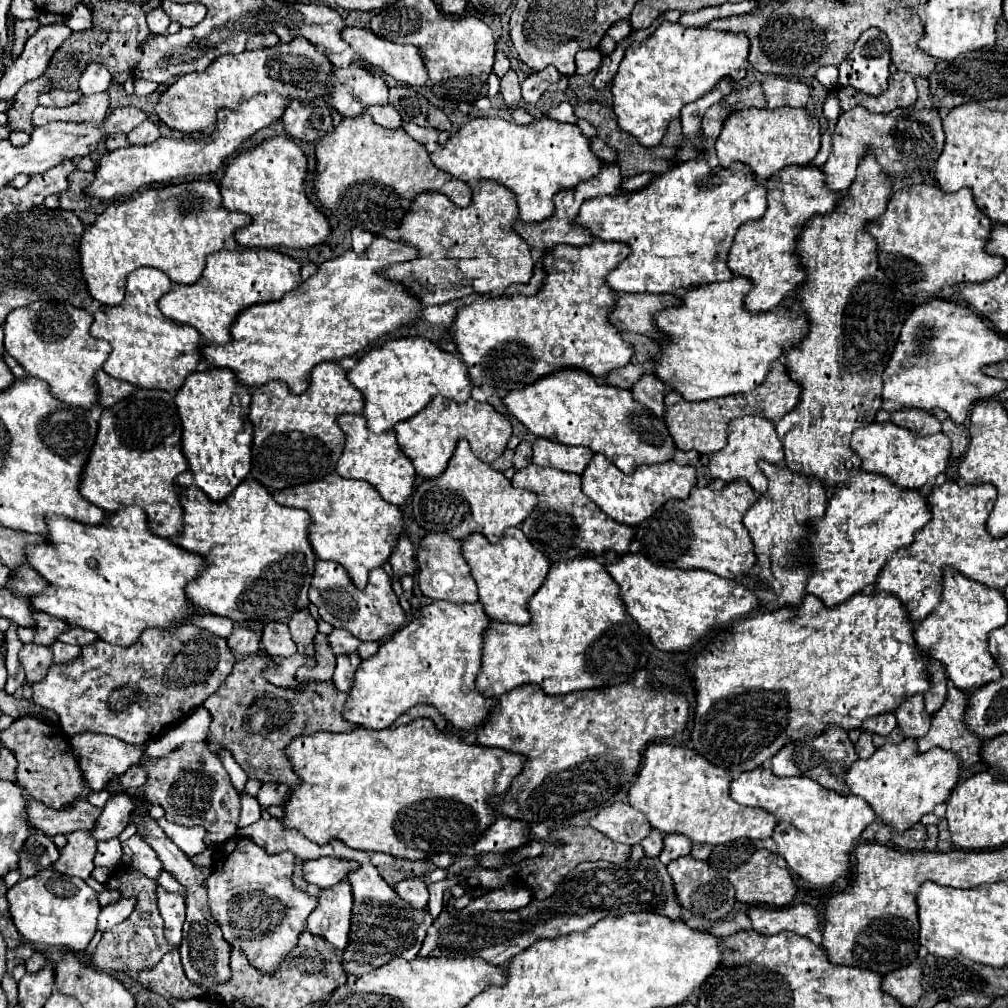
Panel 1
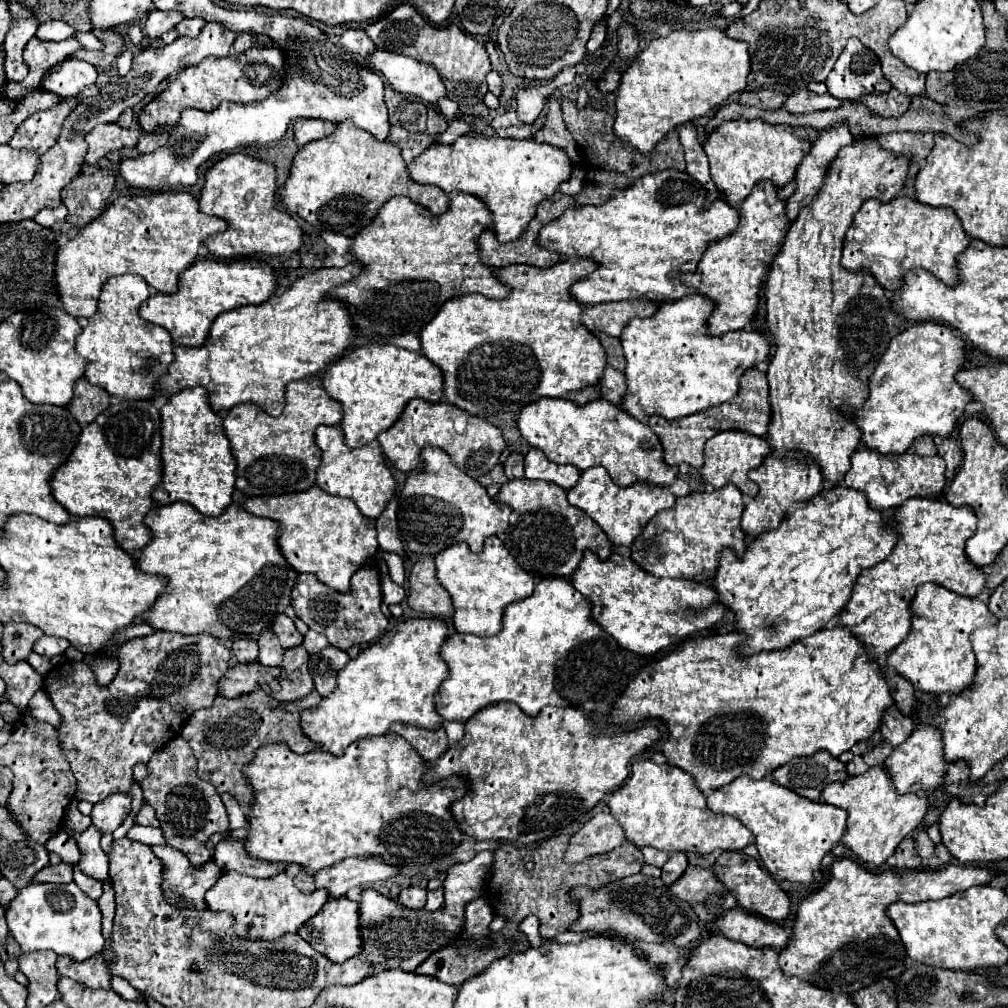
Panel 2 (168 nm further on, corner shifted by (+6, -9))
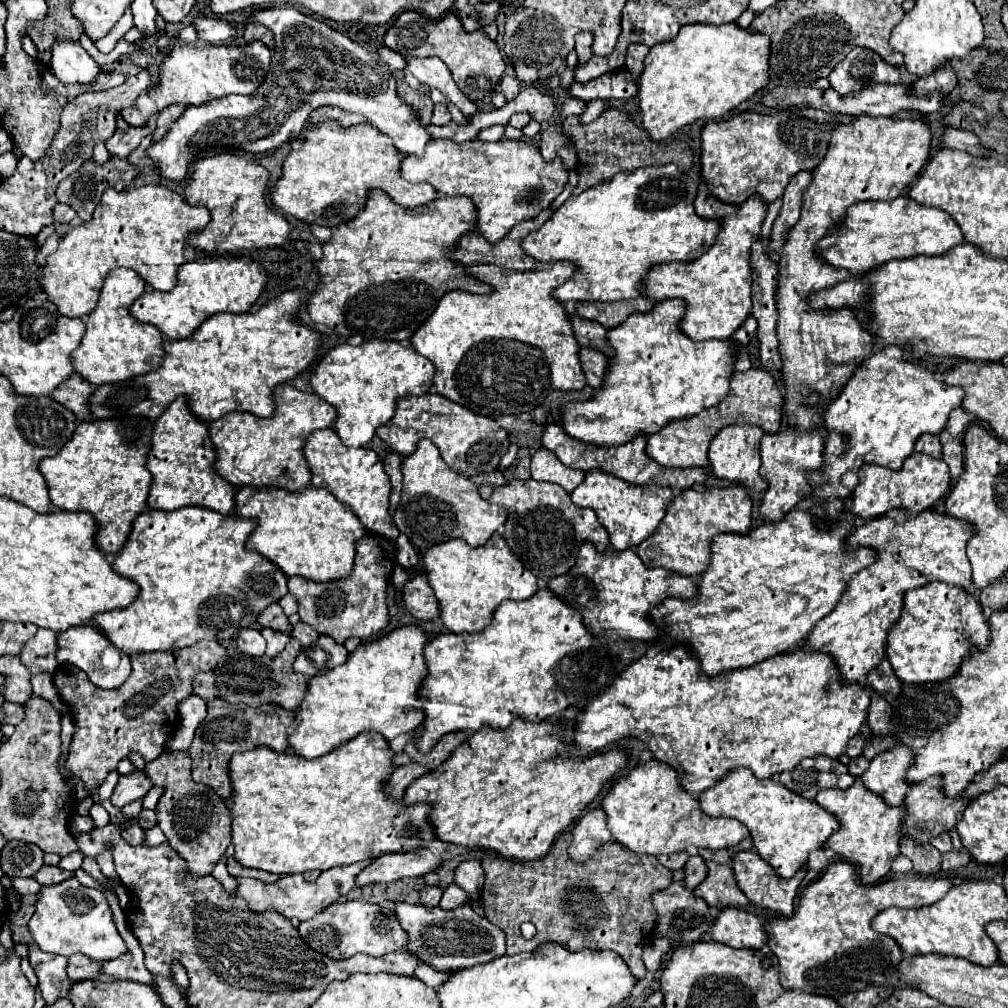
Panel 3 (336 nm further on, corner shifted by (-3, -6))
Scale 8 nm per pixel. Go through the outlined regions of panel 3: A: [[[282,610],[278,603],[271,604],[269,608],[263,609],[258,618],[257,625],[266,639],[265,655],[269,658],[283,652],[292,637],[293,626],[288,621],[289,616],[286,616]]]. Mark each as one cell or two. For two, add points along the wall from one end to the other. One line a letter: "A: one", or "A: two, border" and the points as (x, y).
A: two, border (260, 627), (272, 627), (291, 636)

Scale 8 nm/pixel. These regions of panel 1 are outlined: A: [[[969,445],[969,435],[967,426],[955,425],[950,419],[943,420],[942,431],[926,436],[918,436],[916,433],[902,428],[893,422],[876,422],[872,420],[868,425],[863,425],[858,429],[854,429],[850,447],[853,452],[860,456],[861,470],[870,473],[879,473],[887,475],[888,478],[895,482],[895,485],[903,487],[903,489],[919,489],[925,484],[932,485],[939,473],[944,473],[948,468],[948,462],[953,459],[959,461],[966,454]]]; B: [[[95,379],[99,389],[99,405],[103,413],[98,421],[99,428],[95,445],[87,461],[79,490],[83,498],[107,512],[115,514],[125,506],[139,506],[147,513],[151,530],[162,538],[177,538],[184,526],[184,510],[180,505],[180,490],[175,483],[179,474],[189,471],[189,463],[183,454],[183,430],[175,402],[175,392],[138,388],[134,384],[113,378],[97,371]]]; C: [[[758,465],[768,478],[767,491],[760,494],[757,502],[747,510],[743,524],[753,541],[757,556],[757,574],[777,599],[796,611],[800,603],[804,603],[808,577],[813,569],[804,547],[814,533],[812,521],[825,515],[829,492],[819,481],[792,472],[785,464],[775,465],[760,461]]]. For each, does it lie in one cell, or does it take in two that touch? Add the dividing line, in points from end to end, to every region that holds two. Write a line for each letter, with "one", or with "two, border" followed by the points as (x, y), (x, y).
A: two, border (942, 430), (950, 440), (949, 456), (951, 458)
B: two, border (136, 387), (123, 399), (103, 407)
C: one

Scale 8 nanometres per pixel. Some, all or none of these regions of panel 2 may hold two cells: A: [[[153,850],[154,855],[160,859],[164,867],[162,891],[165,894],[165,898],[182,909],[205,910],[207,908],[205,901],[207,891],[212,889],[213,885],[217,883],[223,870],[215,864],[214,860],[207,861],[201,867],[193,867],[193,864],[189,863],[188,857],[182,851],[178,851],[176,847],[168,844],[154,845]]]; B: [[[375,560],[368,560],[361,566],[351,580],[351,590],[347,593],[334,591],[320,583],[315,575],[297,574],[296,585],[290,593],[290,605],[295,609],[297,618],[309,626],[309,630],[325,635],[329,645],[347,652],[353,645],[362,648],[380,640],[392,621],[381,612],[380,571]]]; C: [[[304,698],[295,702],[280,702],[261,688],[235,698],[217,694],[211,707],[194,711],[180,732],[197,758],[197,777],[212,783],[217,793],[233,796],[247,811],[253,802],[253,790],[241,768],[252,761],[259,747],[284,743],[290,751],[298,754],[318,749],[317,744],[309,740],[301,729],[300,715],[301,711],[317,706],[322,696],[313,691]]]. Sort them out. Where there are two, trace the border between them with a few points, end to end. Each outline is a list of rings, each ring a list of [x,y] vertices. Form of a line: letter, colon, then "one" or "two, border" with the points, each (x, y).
A: one
B: one
C: one

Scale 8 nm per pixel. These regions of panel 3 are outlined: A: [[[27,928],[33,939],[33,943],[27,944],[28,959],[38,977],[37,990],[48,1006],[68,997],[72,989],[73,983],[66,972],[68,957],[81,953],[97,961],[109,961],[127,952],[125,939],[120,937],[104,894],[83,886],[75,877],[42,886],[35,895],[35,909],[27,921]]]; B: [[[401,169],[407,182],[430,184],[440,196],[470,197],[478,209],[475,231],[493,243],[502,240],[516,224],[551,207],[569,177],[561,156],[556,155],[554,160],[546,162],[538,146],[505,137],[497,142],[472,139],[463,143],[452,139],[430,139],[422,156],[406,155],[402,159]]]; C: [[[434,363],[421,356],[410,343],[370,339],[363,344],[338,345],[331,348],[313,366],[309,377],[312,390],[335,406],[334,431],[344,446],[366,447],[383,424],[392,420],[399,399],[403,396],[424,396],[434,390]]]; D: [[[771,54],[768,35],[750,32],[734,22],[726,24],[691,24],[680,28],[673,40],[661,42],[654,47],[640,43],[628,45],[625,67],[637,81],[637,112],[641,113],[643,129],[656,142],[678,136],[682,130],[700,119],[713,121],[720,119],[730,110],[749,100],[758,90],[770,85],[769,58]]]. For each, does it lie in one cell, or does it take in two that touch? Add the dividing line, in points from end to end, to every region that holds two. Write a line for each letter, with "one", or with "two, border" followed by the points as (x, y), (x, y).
A: two, border (33, 943), (46, 951), (67, 957)
B: one
C: one
D: two, border (649, 47), (643, 59), (642, 69), (637, 80)

